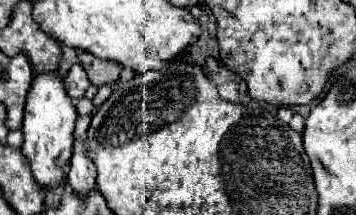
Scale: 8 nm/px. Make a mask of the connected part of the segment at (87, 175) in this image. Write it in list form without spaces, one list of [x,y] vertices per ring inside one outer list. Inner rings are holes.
[[[92,116],[86,118],[78,118],[76,122],[76,140],[74,140],[74,156],[70,162],[70,172],[68,172],[68,184],[72,186],[72,190],[78,196],[86,196],[92,190],[96,190],[96,166],[92,164],[92,160],[86,158],[84,154],[84,138],[86,138],[86,130],[90,124]]]

